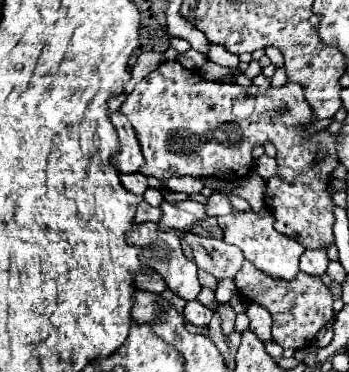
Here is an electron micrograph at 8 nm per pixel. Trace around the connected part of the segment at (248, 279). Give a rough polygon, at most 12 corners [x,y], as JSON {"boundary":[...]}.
{"boundary":[[245,261],[235,285],[273,317],[283,349],[309,347],[333,315],[321,277],[269,277]]}

